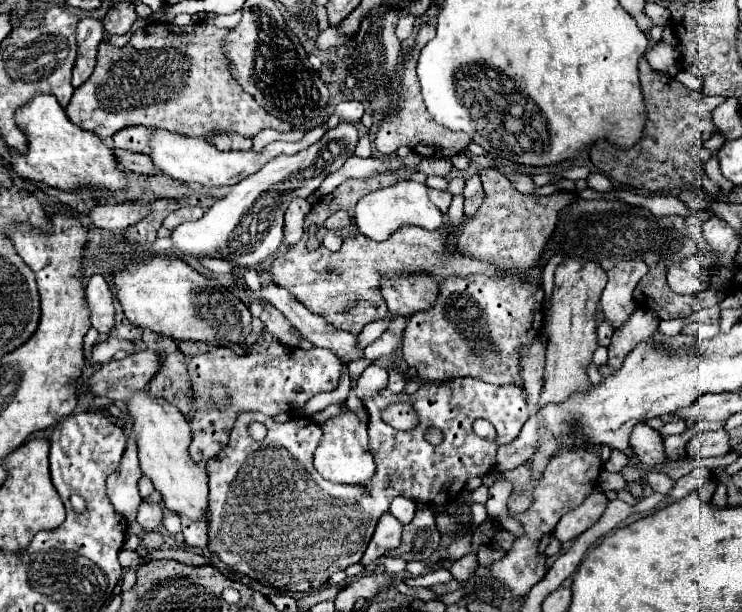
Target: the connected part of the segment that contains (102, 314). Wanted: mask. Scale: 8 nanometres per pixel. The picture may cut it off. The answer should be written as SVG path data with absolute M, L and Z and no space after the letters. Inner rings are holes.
M92 275L86 285L86 299L90 305L90 319L92 327L100 333L110 333L114 329L114 313L112 307L114 295L110 293L110 287L102 275Z

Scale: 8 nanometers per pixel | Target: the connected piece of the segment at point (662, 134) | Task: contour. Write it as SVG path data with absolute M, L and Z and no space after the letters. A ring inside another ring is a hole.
M646 57L640 59L640 85L642 85L642 95L648 109L648 121L646 121L642 141L628 151L616 151L606 143L596 143L590 149L592 163L602 173L616 179L618 183L624 183L648 193L674 193L680 189L694 187L702 195L710 197L698 185L700 169L704 169L704 163L696 155L694 141L704 141L704 137L708 137L714 125L712 111L726 99L720 95L710 97L704 93L690 91L674 77L652 71Z

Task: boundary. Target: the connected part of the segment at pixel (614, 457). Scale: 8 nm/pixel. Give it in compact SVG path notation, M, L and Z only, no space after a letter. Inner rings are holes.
M612 449L612 455L610 455L610 459L608 459L608 463L606 463L604 469L606 471L622 471L626 465L628 465L626 453L622 453L618 449Z

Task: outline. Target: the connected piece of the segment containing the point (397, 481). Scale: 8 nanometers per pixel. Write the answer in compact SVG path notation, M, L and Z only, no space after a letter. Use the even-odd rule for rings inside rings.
M472 377L442 381L442 383L424 383L414 395L408 393L392 393L388 389L380 389L364 397L364 407L368 413L368 435L370 453L376 461L376 473L364 485L334 485L326 481L312 465L314 451L320 443L322 429L310 417L296 417L286 423L276 423L272 417L262 413L240 413L236 425L230 433L228 445L206 463L208 479L210 479L210 525L208 525L208 549L220 557L222 563L240 571L260 583L282 591L282 593L310 593L320 589L328 577L336 571L344 571L348 565L354 565L362 559L374 531L378 519L388 511L388 505L394 497L402 495L418 503L454 503L466 481L472 477L484 477L494 471L496 451L500 445L514 441L522 429L522 425L530 417L530 409L522 395L522 387L506 385L496 387ZM406 401L414 407L420 417L420 425L412 431L396 431L380 419L380 411L388 403ZM476 419L488 419L496 427L496 439L480 439L472 431L472 423ZM260 421L268 427L268 435L262 441L254 441L248 435L248 425ZM428 429L440 429L444 433L444 441L440 445L430 445L426 441Z

